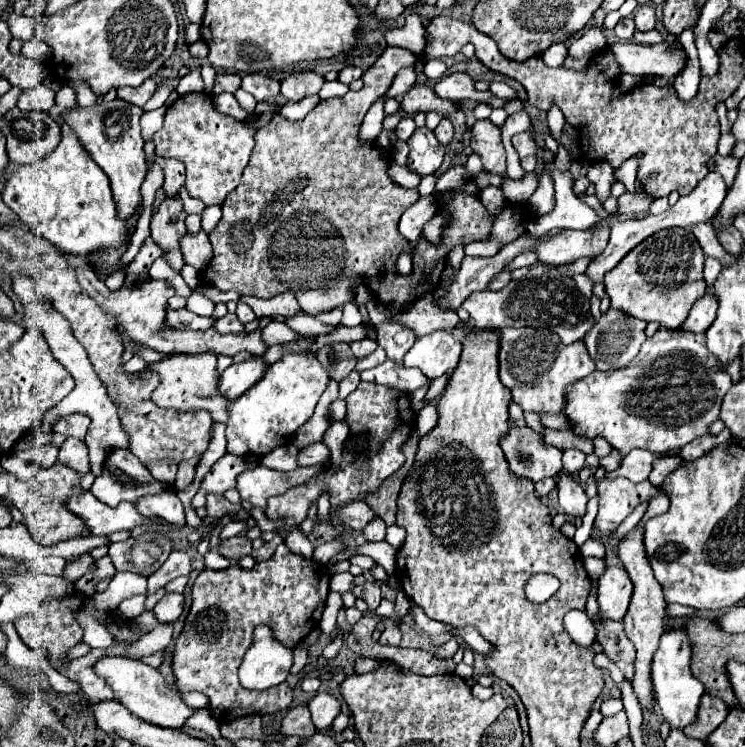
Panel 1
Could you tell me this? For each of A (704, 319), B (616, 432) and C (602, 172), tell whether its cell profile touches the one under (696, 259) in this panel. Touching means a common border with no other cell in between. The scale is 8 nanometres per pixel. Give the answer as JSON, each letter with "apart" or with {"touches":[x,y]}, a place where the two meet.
{"A":{"touches":[692,307]},"B":{"touches":[670,328]},"C":"apart"}

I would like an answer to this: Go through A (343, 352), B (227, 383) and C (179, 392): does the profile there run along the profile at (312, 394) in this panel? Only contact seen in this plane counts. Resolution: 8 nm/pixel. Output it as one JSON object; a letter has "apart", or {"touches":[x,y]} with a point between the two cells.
{"A":{"touches":[321,365]},"B":{"touches":[252,385]},"C":{"touches":[227,412]}}

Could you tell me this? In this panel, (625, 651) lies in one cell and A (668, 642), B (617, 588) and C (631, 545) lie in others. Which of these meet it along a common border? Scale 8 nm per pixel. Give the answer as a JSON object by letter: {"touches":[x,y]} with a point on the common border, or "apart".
{"A":"apart","B":{"touches":[609,621]},"C":{"touches":[634,648]}}

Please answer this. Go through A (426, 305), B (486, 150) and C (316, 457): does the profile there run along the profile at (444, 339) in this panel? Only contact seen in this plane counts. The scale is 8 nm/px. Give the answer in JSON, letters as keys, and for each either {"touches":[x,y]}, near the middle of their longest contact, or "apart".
{"A":{"touches":[434,332]},"B":"apart","C":"apart"}

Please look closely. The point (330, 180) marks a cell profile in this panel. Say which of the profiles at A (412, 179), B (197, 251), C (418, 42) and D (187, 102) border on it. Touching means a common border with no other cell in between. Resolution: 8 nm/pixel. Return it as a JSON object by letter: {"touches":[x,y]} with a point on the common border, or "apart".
{"A":{"touches":[394,180]},"B":{"touches":[212,252]},"C":{"touches":[404,48]},"D":{"touches":[245,166]}}

